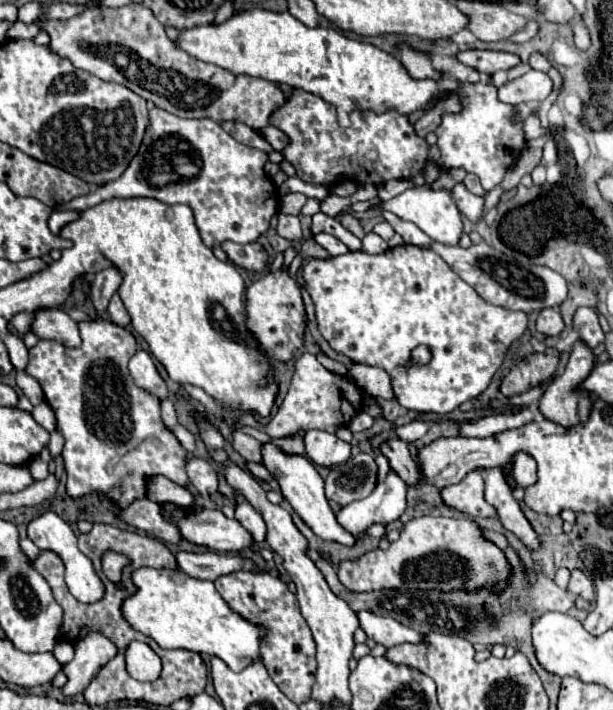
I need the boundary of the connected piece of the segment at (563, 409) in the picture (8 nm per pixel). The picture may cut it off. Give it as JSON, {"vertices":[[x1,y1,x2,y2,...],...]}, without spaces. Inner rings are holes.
{"vertices":[[577,339,573,345,573,351,569,355,569,361,563,369,563,375,553,379,553,383,547,387,547,391,541,399,539,409,547,419,551,419,563,427,571,427,571,425,583,423,589,417,593,399,589,399,589,395,585,395,585,391,581,391,581,383,585,381,585,375,589,375,589,371,593,371,593,363,595,363,593,351,589,347,585,347,585,343,581,343,581,339]]}

